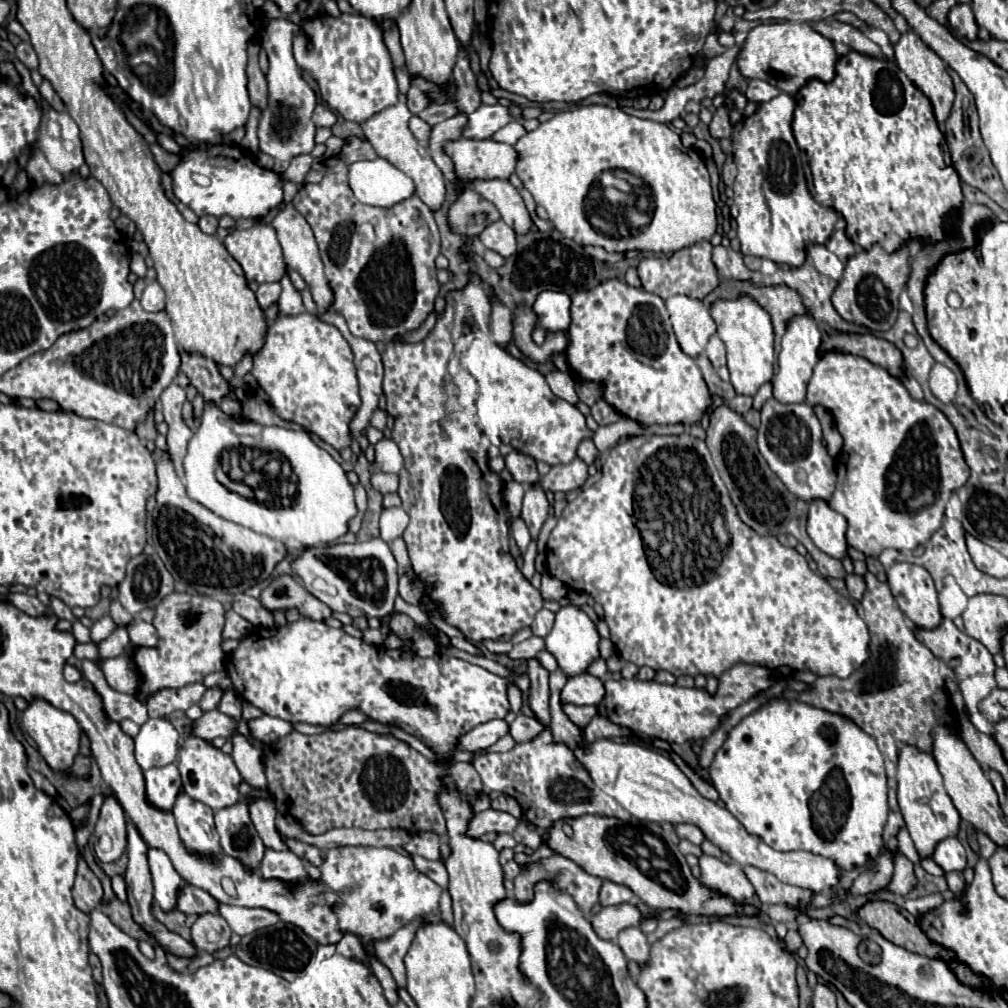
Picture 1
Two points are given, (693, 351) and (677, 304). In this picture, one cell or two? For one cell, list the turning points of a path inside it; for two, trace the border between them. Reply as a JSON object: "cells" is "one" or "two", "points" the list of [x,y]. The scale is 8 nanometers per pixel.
{"cells":"one","points":[[686,341]]}

